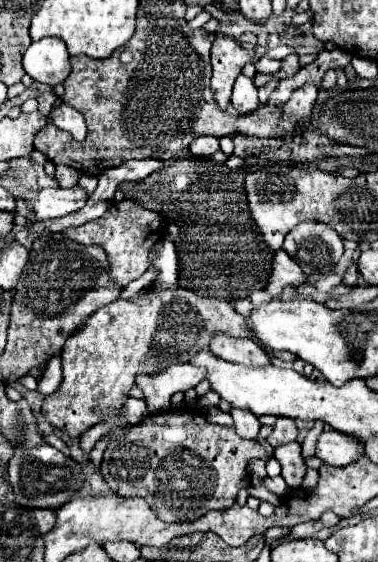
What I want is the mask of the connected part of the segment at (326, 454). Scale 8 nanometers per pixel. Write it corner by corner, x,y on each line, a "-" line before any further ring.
322,432
318,436
318,458
332,466
346,466
360,456
362,448
342,432

